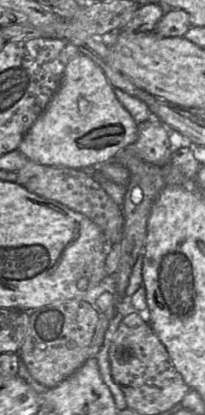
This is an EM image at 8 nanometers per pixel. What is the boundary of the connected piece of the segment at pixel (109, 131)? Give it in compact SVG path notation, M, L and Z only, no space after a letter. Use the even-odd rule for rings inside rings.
M76 54L65 67L60 85L46 109L30 127L18 151L35 163L59 168L94 168L133 145L139 124L116 97L106 75L89 57Z

